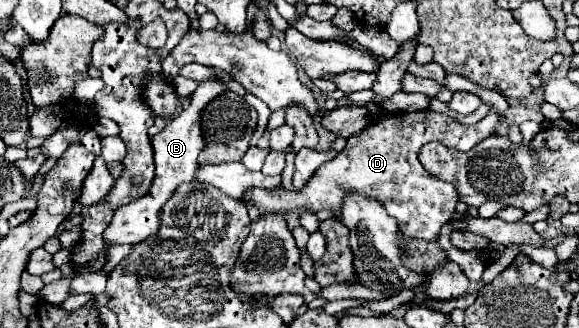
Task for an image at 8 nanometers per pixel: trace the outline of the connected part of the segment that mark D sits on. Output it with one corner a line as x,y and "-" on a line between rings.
431,109
385,115
375,119
359,135
351,137
347,141
347,147
335,159
327,161
301,191
253,189
247,193
247,205
257,205
261,213
285,213
301,207
315,213
327,209
333,211
335,217
339,217
343,197
349,191
357,191
365,197
377,197
379,201
383,201
387,213
397,219
399,229
407,237
435,241
441,227
455,213
459,195
451,183
439,181
423,169
423,165
417,159
421,147
429,141
439,141
451,149
469,151
485,137
491,137
499,125
501,121
495,113
489,113
483,121
475,125
461,125
451,117
435,113

